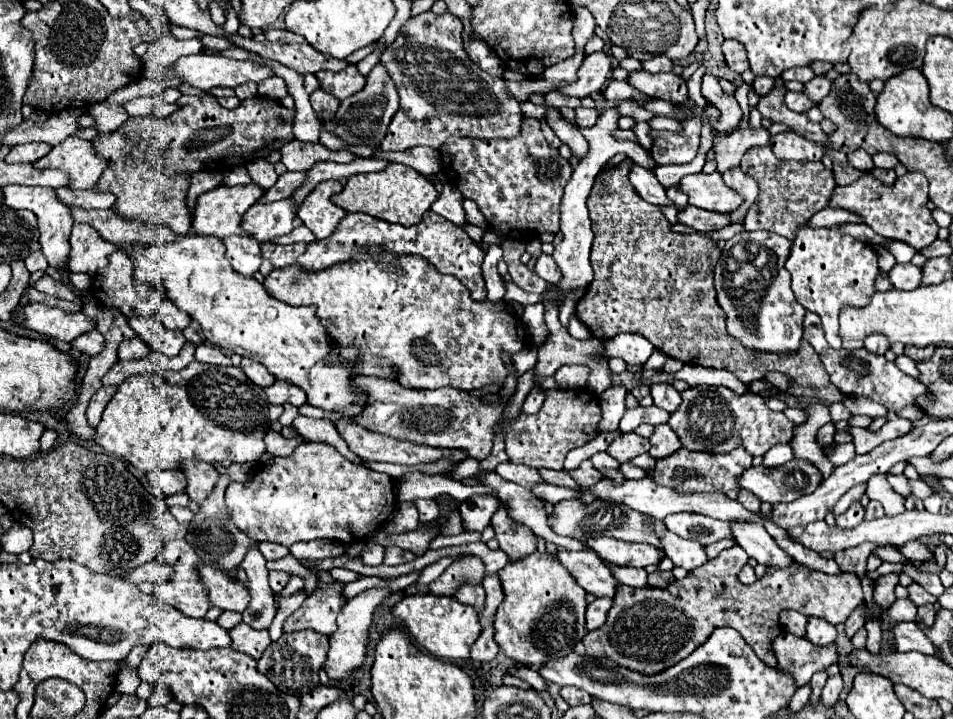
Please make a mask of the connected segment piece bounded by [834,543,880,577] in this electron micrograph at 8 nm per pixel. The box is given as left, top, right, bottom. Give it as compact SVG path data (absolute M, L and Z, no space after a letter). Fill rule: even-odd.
M864 543L860 547L838 551L834 555L834 559L836 559L836 563L840 565L842 571L856 573L856 575L864 577L866 575L866 559L868 559L870 553L874 553L876 547L880 547L880 545L876 545L876 543Z

